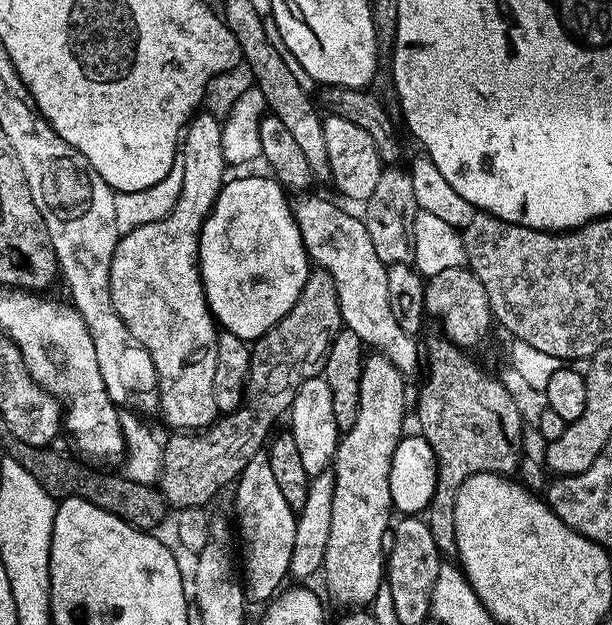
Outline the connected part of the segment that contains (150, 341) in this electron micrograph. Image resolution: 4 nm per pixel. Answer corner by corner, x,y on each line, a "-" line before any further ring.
200,110
188,121
182,133
183,167
182,192
168,216
138,226
133,232
121,235
116,243
110,266
110,290
114,310
126,322
130,334
150,354
158,377
158,412
164,415
172,430
203,430
218,419
214,374
218,362
218,325
212,318
200,281
200,228
210,214
222,186
226,183
226,161
222,150
222,120
208,110

